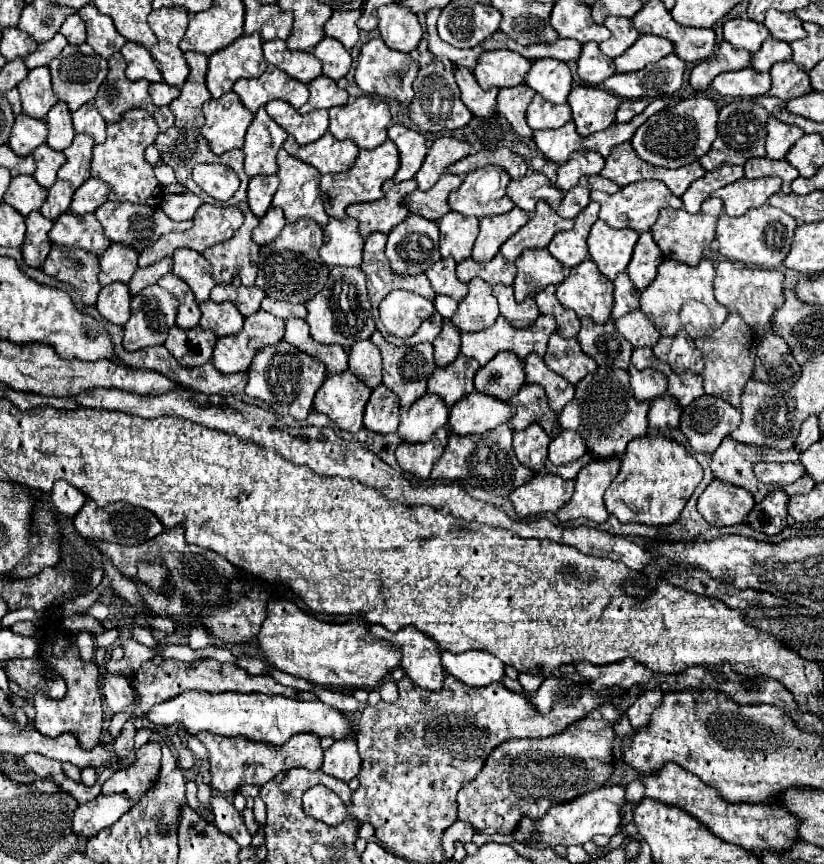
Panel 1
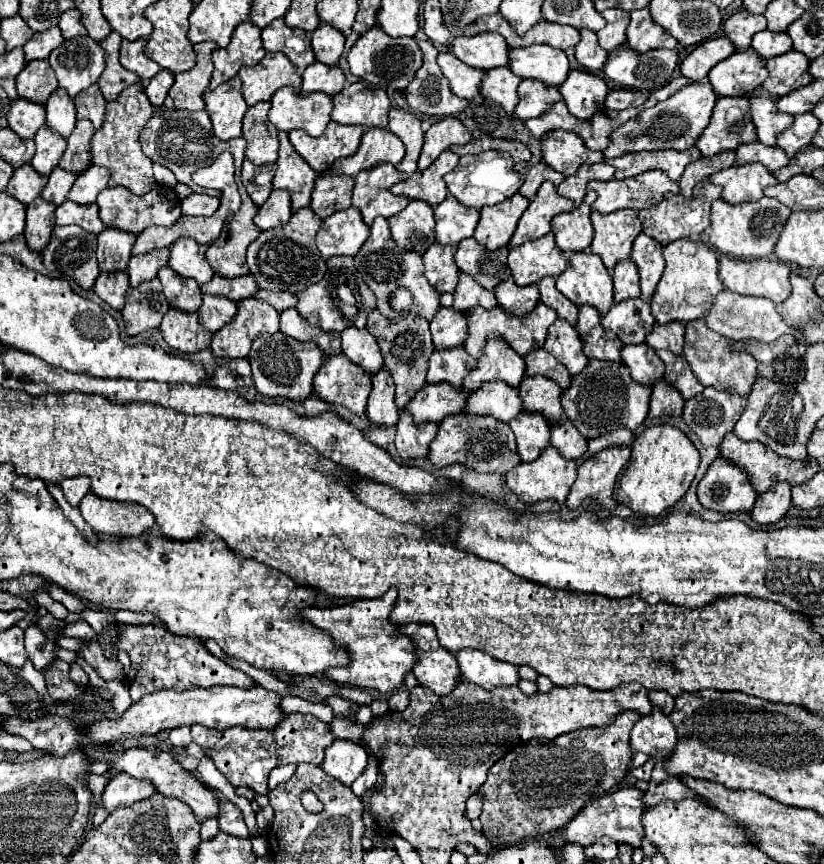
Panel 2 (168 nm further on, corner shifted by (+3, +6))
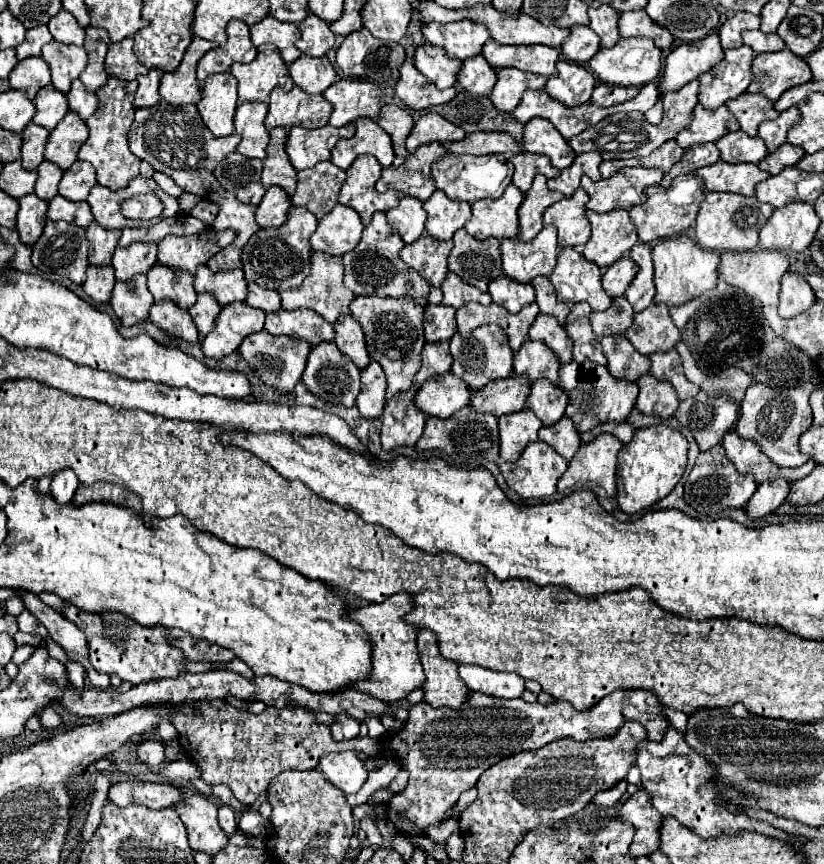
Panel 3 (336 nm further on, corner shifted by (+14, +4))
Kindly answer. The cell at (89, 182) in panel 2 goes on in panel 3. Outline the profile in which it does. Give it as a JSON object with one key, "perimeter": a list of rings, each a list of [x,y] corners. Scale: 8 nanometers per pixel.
{"perimeter":[[[77,160],[71,168],[63,172],[63,178],[59,182],[59,194],[73,202],[85,200],[93,184],[97,184],[93,166],[89,162]]]}

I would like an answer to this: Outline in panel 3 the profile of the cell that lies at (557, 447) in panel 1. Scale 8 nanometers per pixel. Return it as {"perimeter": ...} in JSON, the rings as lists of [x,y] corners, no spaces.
{"perimeter":[[[561,418],[557,424],[553,426],[543,426],[539,430],[539,438],[543,442],[547,442],[549,446],[553,446],[565,460],[571,460],[573,454],[579,450],[581,446],[581,438],[579,432],[575,428],[575,424],[569,418]]]}

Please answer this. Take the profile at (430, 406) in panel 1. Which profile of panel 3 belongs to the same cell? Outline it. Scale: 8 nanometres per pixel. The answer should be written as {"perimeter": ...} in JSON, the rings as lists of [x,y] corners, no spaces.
{"perimeter":[[[451,372],[429,378],[417,392],[415,404],[427,416],[447,418],[471,402],[473,392]]]}

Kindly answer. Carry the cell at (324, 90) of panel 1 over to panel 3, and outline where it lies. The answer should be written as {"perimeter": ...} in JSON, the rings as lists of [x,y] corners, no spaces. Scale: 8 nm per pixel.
{"perimeter":[[[301,54],[291,66],[289,66],[291,78],[297,86],[301,86],[309,94],[321,94],[335,82],[335,70],[327,56],[311,58]]]}

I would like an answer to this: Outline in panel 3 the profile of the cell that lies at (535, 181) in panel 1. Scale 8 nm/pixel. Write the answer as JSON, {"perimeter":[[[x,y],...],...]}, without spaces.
{"perimeter":[[[521,152],[521,154],[515,154],[509,158],[509,162],[513,164],[515,168],[515,174],[513,174],[513,184],[521,190],[521,192],[527,192],[531,188],[531,182],[535,178],[535,174],[543,174],[547,178],[557,178],[561,172],[551,166],[551,160],[549,156],[545,154],[529,154],[529,152]]]}

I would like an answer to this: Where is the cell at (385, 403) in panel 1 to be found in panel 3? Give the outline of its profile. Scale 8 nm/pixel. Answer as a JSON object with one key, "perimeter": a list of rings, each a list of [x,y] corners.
{"perimeter":[[[373,360],[367,368],[361,370],[361,390],[355,400],[355,406],[359,408],[361,416],[365,418],[377,418],[383,412],[385,404],[385,374],[381,366]]]}

